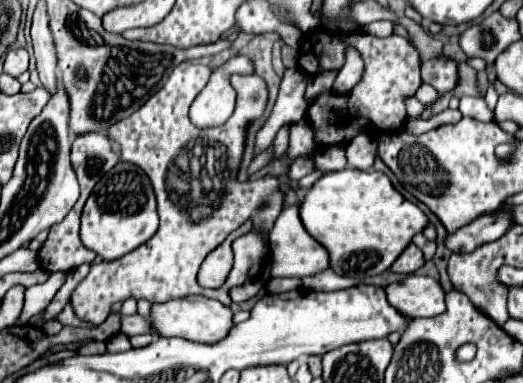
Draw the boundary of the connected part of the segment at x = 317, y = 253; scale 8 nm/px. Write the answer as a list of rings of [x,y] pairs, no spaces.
[[[288,206],[282,210],[274,228],[268,232],[268,238],[270,238],[270,248],[272,248],[272,278],[276,276],[302,278],[302,276],[318,274],[328,268],[328,252],[324,250],[322,244],[310,238],[310,234],[302,226],[302,220],[298,216],[298,206]]]

